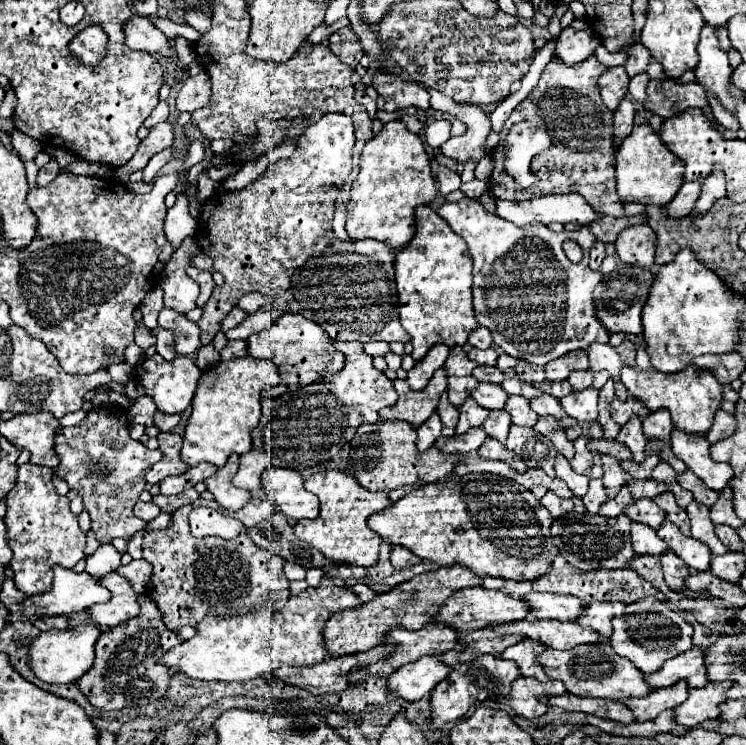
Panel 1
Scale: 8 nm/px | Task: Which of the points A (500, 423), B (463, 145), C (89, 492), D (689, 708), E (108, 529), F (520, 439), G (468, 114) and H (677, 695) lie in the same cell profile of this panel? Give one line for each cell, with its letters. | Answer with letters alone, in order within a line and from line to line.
A
B G
C E
D
F
H

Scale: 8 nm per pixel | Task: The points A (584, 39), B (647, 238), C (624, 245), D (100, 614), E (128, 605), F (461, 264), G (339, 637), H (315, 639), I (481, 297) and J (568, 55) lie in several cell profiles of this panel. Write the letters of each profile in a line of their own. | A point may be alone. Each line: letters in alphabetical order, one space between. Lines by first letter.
A J
B C
D E
F
G
H
I

